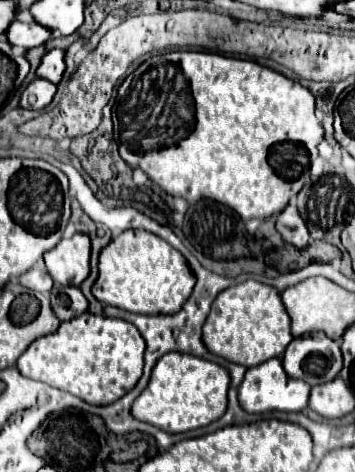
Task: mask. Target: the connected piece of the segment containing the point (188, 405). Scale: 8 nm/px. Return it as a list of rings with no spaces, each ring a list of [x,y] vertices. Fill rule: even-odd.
[[[165,354],[153,368],[147,390],[133,402],[133,416],[163,432],[187,432],[219,420],[227,408],[229,374],[223,366],[189,354]]]

